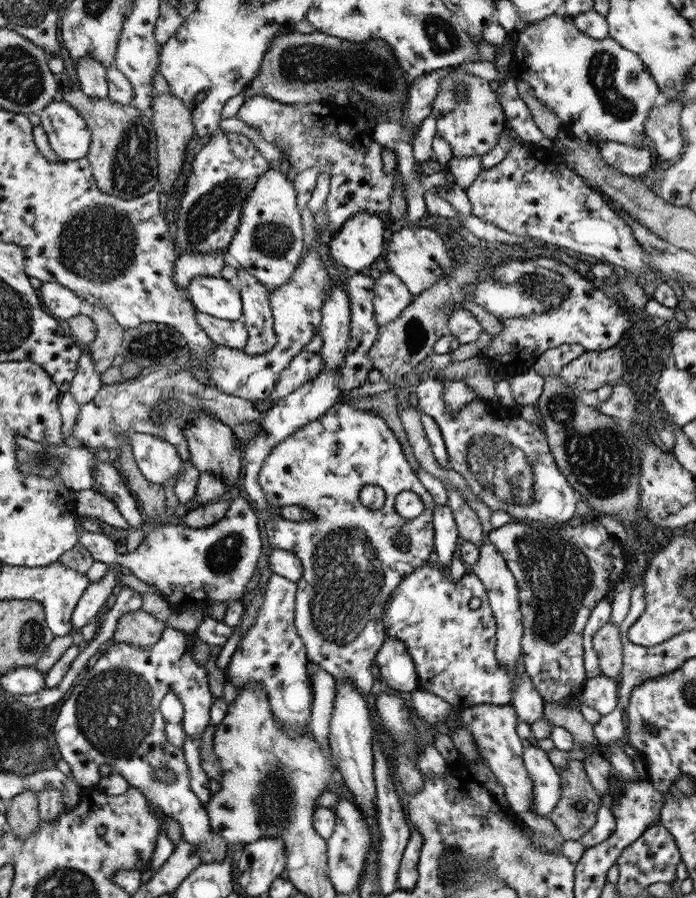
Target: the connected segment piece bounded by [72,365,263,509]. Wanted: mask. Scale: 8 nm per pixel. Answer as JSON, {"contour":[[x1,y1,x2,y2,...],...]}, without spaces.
{"contour":[[150,365,143,367,137,377,122,379,122,382,102,385,100,392,92,402,81,405,76,427,72,436,86,447,94,450,104,446,111,453,120,451,120,435,131,436,132,433,159,434,166,442,173,443,182,456,185,469,178,476,178,482,173,484,174,494,178,498,182,509,189,507,197,494,199,471,195,464,190,462,189,446,181,435,182,428,193,420,195,412,203,410,214,415,220,422,234,426,255,422,260,424,263,412,259,412,252,401,234,395,224,394,213,384,210,385,210,394,204,396,206,386,198,382,189,370,173,372,168,365]]}

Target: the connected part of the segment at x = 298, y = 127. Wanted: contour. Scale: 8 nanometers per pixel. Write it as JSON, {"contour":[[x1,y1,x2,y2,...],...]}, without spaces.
{"contour":[[254,96,245,100,244,105,236,116,249,125,260,128,260,132,267,142,275,147,278,143,290,150,289,158,286,158,297,170,297,174,303,170,318,167,319,174,328,166,331,166,330,188,325,205,327,206,327,219,329,223,323,228,326,236,337,232,341,226,357,212,365,210,370,214,386,212,390,208,390,198,394,192,394,172,386,173,382,167,382,145,373,137,374,126,370,126,365,113,356,110,352,104,339,106,332,101,320,103,282,104,276,100,270,100,266,96]]}

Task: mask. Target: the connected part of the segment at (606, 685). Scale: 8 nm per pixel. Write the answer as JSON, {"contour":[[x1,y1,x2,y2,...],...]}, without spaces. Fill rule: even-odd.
{"contour":[[600,673,585,680,578,697,582,704,596,709,601,715,608,715,618,705,619,684,615,679]]}

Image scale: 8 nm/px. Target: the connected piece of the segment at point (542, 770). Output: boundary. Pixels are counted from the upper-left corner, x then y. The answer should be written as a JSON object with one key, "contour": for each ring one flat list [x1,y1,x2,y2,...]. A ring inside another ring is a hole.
{"contour":[[527,743,523,751,524,766,533,782,533,813,546,817,561,797,561,776,548,757,548,752]]}

